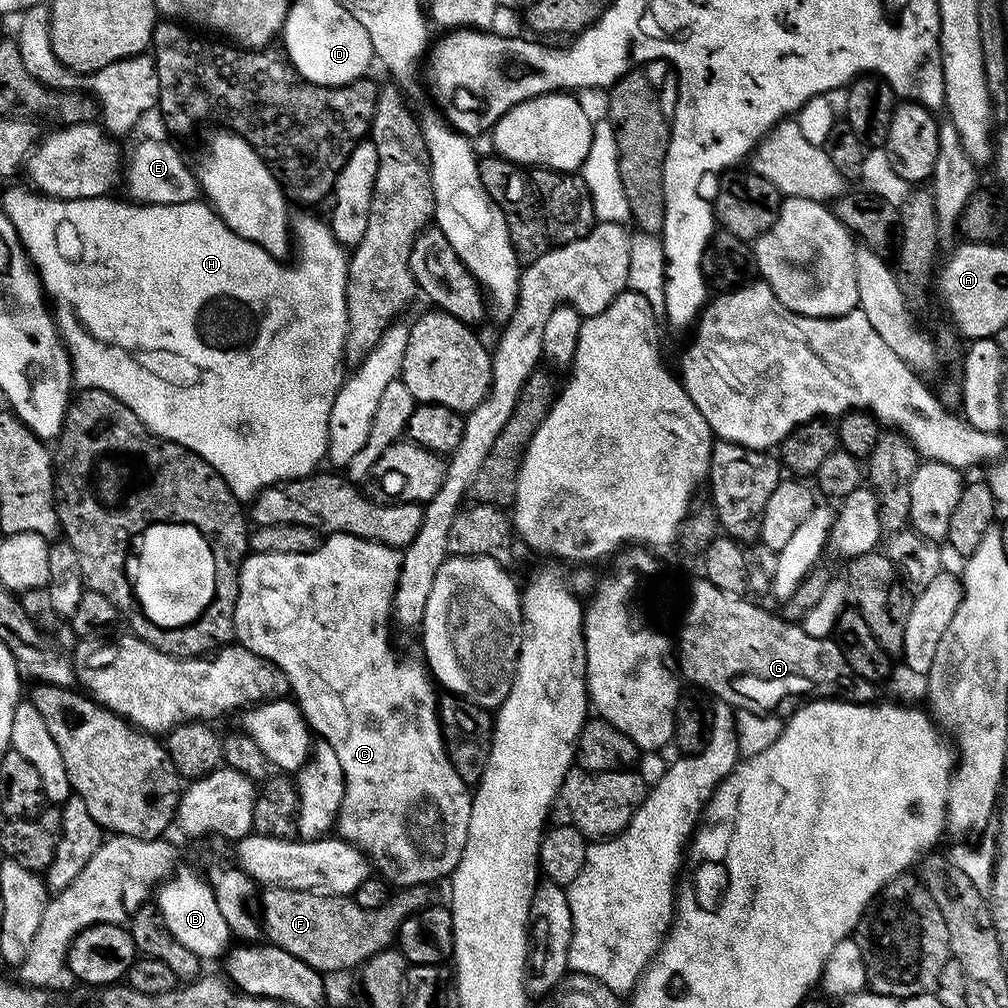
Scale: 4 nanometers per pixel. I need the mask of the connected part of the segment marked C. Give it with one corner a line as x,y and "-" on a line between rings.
345,532
329,535
317,548
306,554
252,552
244,557
244,562
240,565
240,589
234,610
234,636
239,647
266,657
271,664
284,671
291,695
307,720
308,727
319,739
334,746
334,754
338,754
338,762
342,762
344,775
344,797
334,825
340,839
347,840
363,851
371,861
371,867
393,885
428,886
431,885
431,880
440,880
443,876
444,879
451,877
452,871
462,858
462,850
466,846
466,830
470,830
472,792
469,785
464,784
462,778
458,778
458,770
454,770
448,757
444,736
440,732
438,692
434,687
433,677
419,659
399,660
392,649
392,640
388,637
388,624
390,628
392,620
392,599
396,593
401,557
399,548
391,548
376,540
363,540

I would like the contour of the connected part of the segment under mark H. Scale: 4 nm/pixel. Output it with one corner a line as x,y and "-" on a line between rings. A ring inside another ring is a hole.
31,187
12,188
4,196
4,204
2,210
10,218
10,222
14,226
14,230
18,234
20,244
24,247
24,252
28,255
28,259
33,268
36,269
36,275
39,276
41,284
47,299
50,301
51,307
54,309
54,319
56,326
60,330
60,339
65,348
68,349
68,357
72,360
72,379
77,389
85,388
101,388
110,394
114,394
114,398
118,398
126,406
130,406
130,410
134,410
134,414
138,414
138,418
146,427
154,434
158,434
167,440
178,442
182,446
186,446
194,454
198,454
207,464
214,466
214,470
218,470
218,474
230,486
232,493
236,495
237,500
248,502
255,497
256,493
261,492
263,488
269,488
271,484
278,484
285,480
297,480
300,476
311,476
313,472
321,467
322,461
328,454
328,423
330,422
330,410
334,406
334,398
338,394
341,384
346,379
346,361
344,359
344,343
346,342
346,334
348,333
348,303
346,302
346,290
348,289
348,257
345,245
341,243
335,232
332,231
332,225
327,219
319,220
316,216
300,216
294,220
294,236
300,239
300,253
296,256
296,265
291,268
290,265
284,264
283,259
271,256
262,246
258,246
249,240
243,240
238,234
234,234
234,230
230,230
220,221
220,217
212,211
211,207
204,202
193,202
191,204
138,204
129,202
127,199
112,200
111,195
95,196
94,198
82,198
81,200
56,200
53,196
43,195

